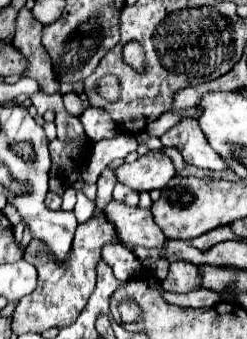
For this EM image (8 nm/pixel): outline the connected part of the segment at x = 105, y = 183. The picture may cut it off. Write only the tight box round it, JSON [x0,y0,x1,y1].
[94,160,122,218]

